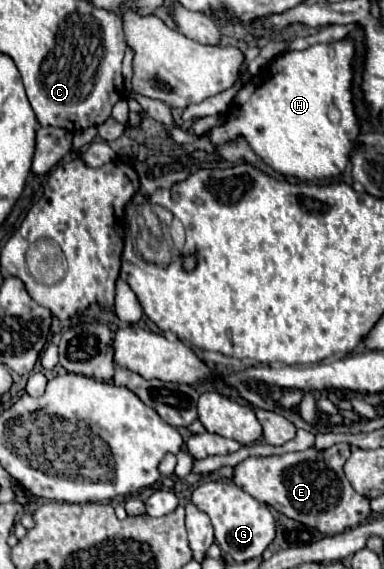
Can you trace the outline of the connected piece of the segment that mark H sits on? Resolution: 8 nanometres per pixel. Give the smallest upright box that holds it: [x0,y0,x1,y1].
[209,41,359,179]

